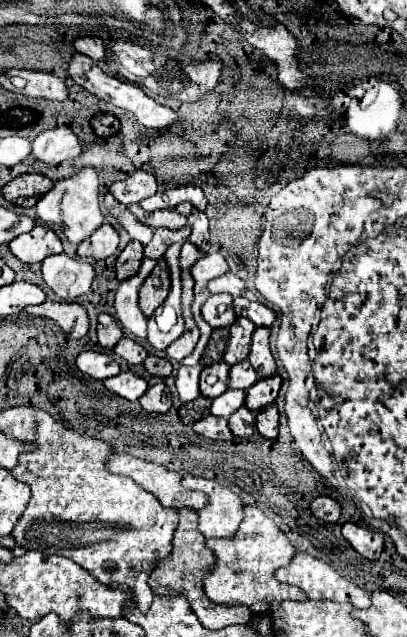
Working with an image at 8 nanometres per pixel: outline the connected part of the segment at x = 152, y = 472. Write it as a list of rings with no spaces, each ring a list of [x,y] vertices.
[[[111,455],[107,463],[107,471],[121,473],[125,477],[131,477],[139,487],[153,493],[163,507],[171,509],[203,509],[205,503],[209,503],[205,493],[189,491],[181,485],[181,475],[175,471],[165,469],[163,465],[149,463],[131,455]]]

